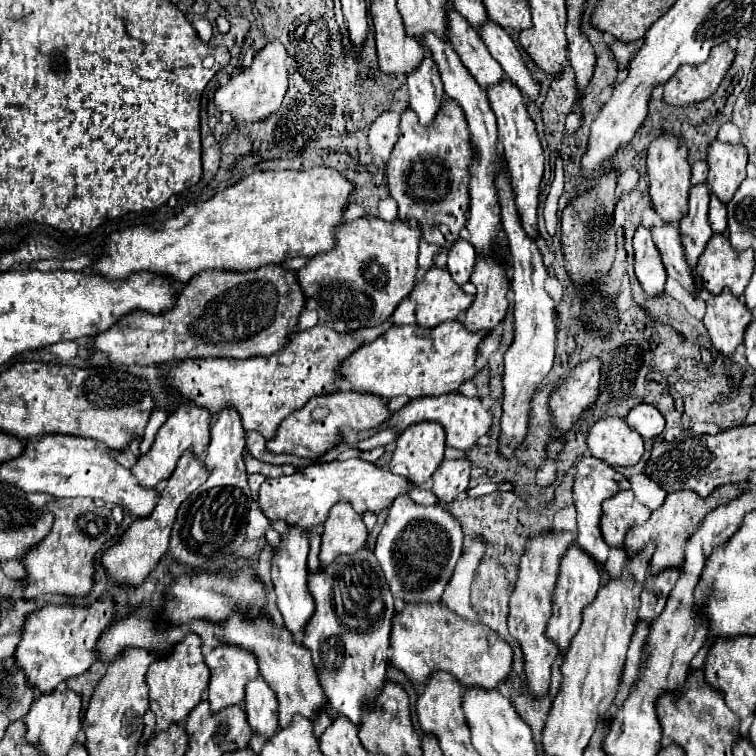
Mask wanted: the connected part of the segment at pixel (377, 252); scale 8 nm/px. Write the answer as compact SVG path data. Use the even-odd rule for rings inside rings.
M358 218L352 222L344 222L336 228L336 246L330 252L320 252L314 258L308 258L306 266L296 272L298 284L306 296L306 308L320 312L320 322L344 322L348 330L358 330L366 326L384 324L396 304L406 298L414 288L416 274L416 258L418 258L418 242L422 234L418 228L412 228L408 222L394 220L386 222L380 218Z

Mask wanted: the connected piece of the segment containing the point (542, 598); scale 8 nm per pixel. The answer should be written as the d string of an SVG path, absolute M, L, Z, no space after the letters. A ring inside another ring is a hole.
M562 532L562 534L536 534L526 546L526 552L520 560L520 572L518 572L518 582L516 590L510 598L510 614L508 614L508 630L510 636L518 638L518 644L522 646L524 652L524 674L526 674L526 686L528 690L536 696L542 698L548 694L550 688L550 670L554 660L558 658L558 646L546 638L546 624L548 618L552 616L552 594L558 582L558 572L560 572L560 560L568 546L574 542L572 532Z

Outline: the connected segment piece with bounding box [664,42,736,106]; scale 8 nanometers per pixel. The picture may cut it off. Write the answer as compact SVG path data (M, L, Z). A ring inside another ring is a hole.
M728 42L712 48L710 58L698 66L680 66L680 70L664 84L664 102L672 106L690 106L712 96L726 76L736 52Z

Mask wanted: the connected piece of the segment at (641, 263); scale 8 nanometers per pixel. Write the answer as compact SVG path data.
M642 224L634 234L634 268L638 282L648 294L658 294L664 290L666 270L660 262L660 252L652 242L650 228Z

